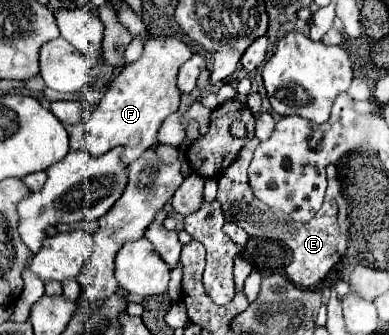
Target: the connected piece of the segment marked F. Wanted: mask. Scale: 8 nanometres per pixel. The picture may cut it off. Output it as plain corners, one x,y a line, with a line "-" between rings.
160,36
146,40
142,56
136,62
124,66
124,70
108,84
104,98
92,112
88,122
86,150
92,156
100,156
116,146
122,146
122,160
130,164
146,148
150,148
156,142
164,118
178,110
182,92
176,86
176,74
190,56
192,50
178,38

